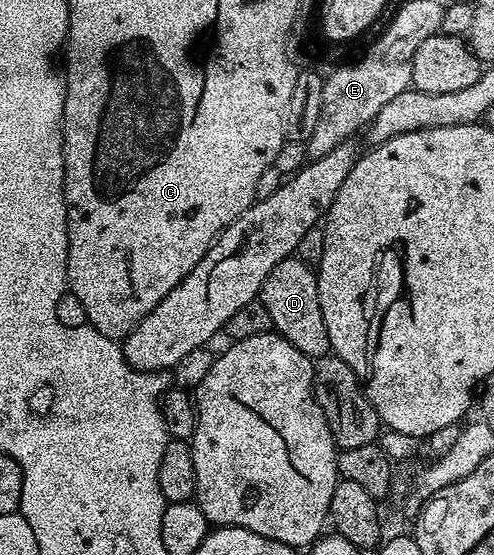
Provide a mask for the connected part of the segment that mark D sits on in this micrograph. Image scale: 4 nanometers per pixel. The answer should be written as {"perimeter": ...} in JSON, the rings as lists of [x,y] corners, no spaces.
{"perimeter":[[[291,255],[276,263],[272,271],[268,271],[268,279],[264,279],[260,300],[268,307],[268,315],[272,315],[273,332],[278,333],[296,351],[305,357],[317,359],[331,352],[328,339],[328,327],[324,327],[324,315],[320,311],[320,291],[318,290],[318,275],[297,255]]]}

